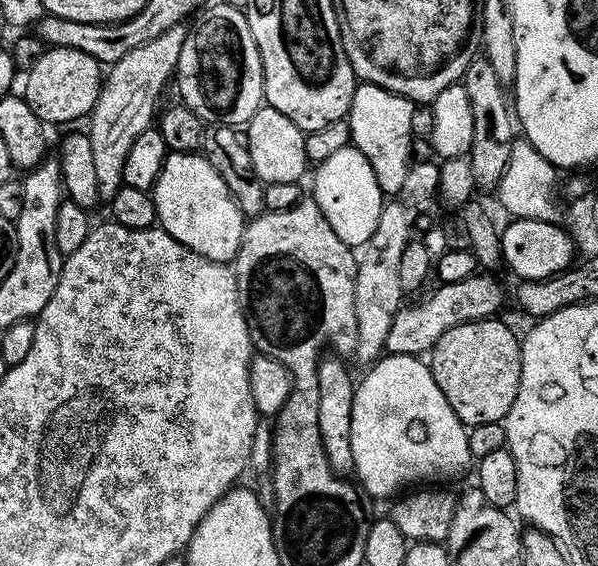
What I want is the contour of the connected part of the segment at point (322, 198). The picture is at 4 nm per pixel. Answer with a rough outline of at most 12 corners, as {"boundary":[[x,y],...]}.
{"boundary":[[356,146],[315,170],[315,201],[345,245],[373,236],[385,195]]}

